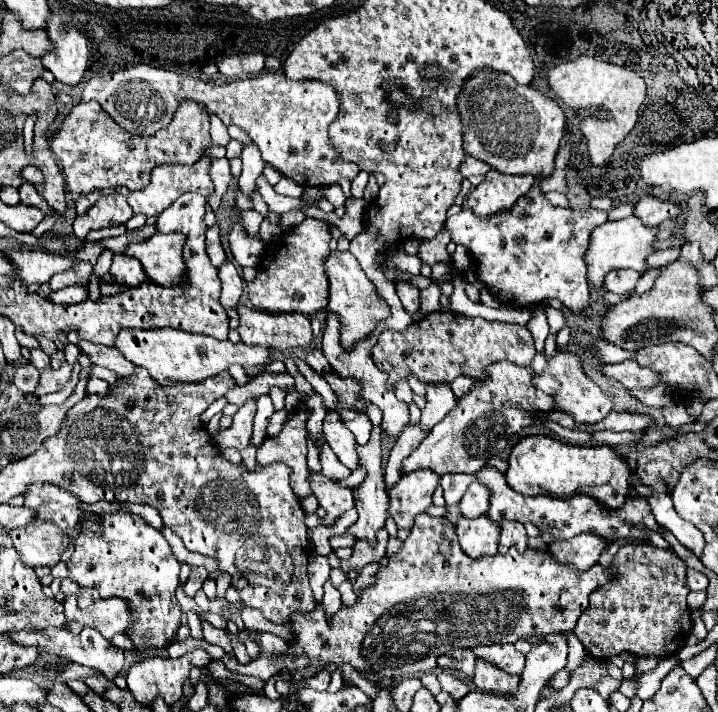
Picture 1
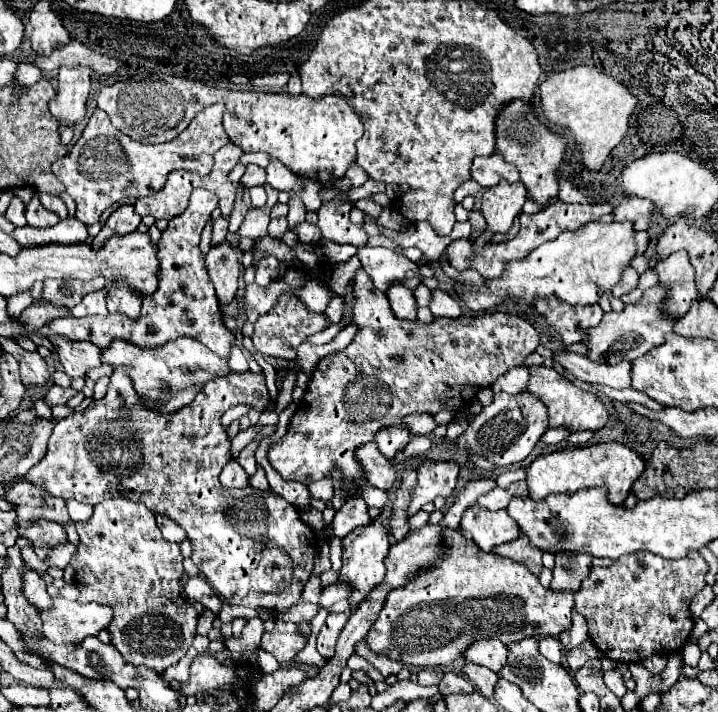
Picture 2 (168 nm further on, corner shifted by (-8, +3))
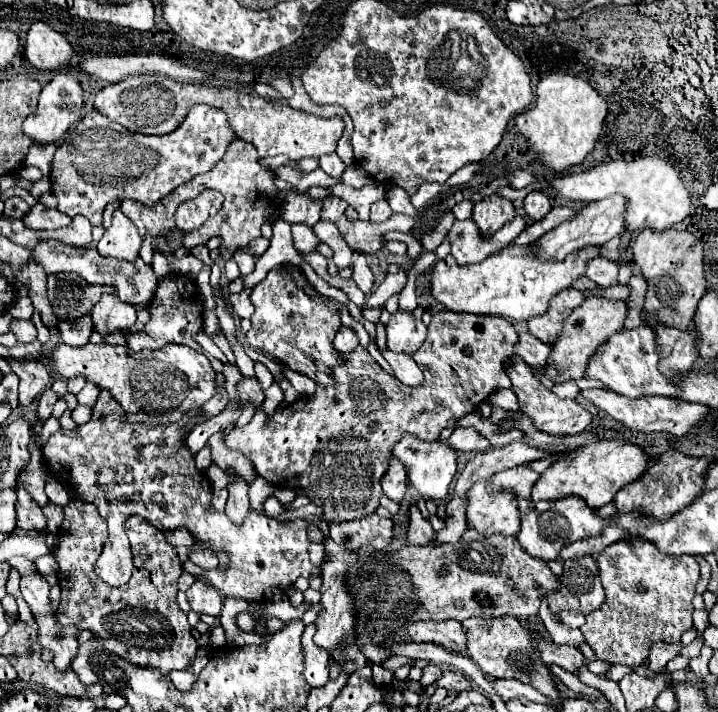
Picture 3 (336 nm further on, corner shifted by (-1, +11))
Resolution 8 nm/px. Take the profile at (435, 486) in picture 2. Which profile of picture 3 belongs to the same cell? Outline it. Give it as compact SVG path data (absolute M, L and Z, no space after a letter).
M404 435L402 441L394 447L394 457L398 457L406 471L408 471L408 479L412 483L412 487L424 497L424 499L444 499L448 495L448 487L450 487L450 481L454 479L456 475L456 451L452 447L448 447L446 443L442 441L434 441L434 443L428 443L428 441L422 441L414 435Z

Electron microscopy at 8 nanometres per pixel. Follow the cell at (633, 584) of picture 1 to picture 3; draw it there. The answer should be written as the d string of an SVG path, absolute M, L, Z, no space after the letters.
M640 537L618 541L604 549L604 553L596 559L600 569L600 579L606 589L606 601L600 609L586 615L586 623L580 629L586 643L592 647L598 661L610 663L610 665L630 665L640 667L646 663L650 647L654 643L680 643L680 637L684 631L692 627L692 597L694 597L694 585L700 579L700 567L692 555L680 555L672 557L666 553L660 553L656 545L648 541L640 541Z

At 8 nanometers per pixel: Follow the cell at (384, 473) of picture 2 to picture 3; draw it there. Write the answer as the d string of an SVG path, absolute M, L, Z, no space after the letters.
M398 459L390 461L390 469L382 479L382 489L384 489L384 495L396 503L404 499L406 489L408 489L408 475L406 475L404 465Z

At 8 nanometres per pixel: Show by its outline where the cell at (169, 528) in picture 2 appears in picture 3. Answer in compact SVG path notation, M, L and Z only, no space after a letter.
M180 527L174 533L168 533L166 539L174 545L174 547L192 547L196 543L196 539L192 539L192 533L188 533L188 529Z

